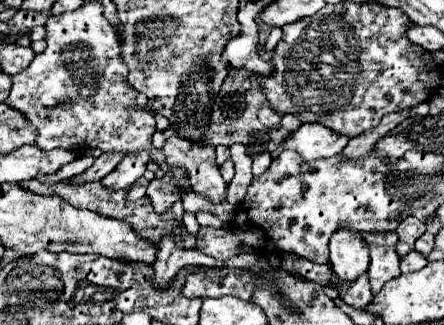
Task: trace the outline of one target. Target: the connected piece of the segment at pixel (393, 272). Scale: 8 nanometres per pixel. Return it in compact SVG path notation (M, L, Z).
M383 232L383 234L365 234L365 244L371 252L371 264L369 264L369 284L371 292L377 292L383 288L387 280L393 280L401 274L399 270L399 254L395 252L397 234L395 232Z

